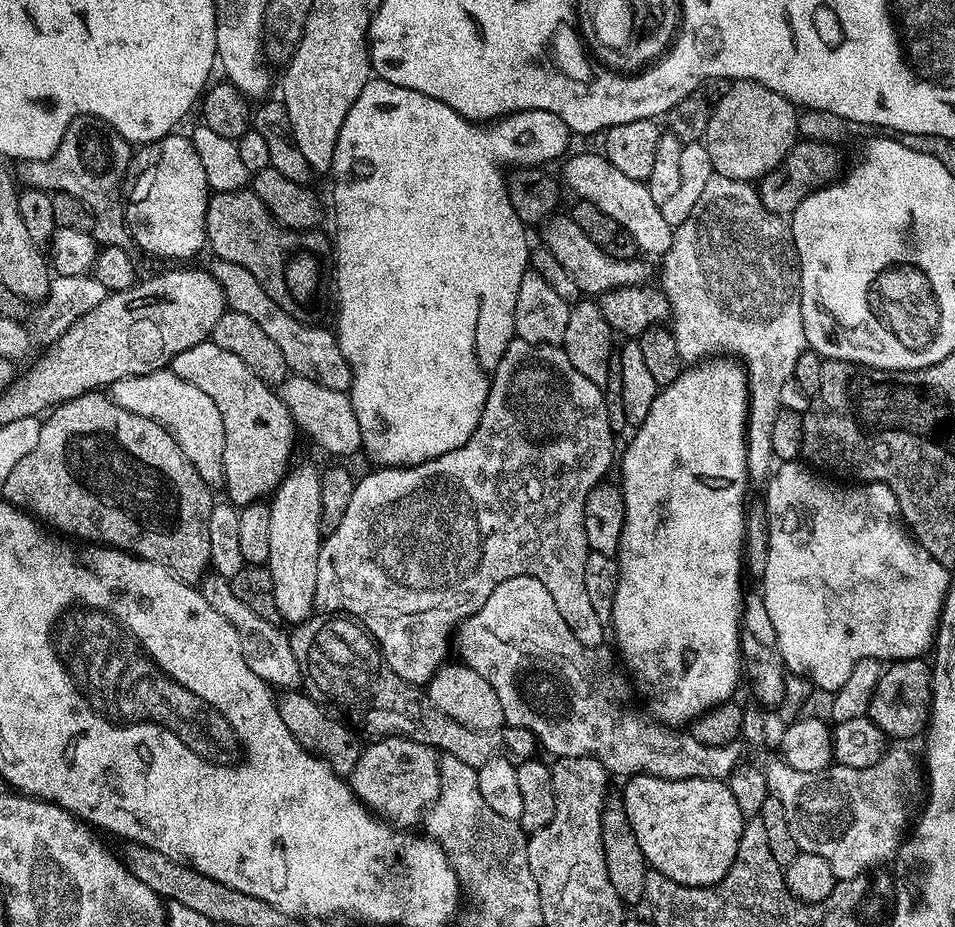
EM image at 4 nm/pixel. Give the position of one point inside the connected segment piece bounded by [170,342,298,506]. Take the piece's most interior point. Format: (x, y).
(259, 434)

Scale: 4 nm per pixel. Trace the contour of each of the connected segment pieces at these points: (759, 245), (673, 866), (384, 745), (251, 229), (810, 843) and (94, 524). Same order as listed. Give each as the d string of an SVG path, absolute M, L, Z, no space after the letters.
M713 175L702 186L702 194L698 194L698 202L694 202L694 210L690 210L690 218L686 222L675 225L670 250L662 257L664 265L660 268L659 287L668 299L668 311L671 316L671 330L676 339L681 361L700 362L713 354L731 354L742 365L748 378L748 430L746 433L746 466L748 478L753 485L763 485L774 471L773 427L774 420L781 410L782 385L792 379L794 366L805 349L808 348L806 330L802 326L802 298L800 297L800 263L794 246L791 223L785 217L774 214L762 206L759 191L747 180L735 180L725 176Z
M641 774L627 777L623 784L626 815L651 871L666 874L682 886L699 888L717 884L727 874L736 860L746 818L725 781L667 780Z
M404 736L376 738L372 745L361 751L357 764L350 775L352 793L381 820L401 829L408 830L416 819L423 817L440 793L440 756L437 749L422 742L407 740Z
M250 190L212 192L206 206L206 244L210 252L212 248L211 255L215 259L246 266L246 270L258 278L262 290L266 290L266 294L270 294L270 298L282 306L285 314L301 322L315 321L315 316L320 312L320 303L324 300L324 267L330 264L330 240L320 230L296 232L285 228Z
M889 747L874 766L866 769L833 763L821 772L807 772L794 770L782 758L766 764L769 793L782 802L794 842L801 852L826 858L837 881L871 873L875 864L891 861L904 843L926 796L925 769L904 748Z
M97 390L87 392L73 400L66 400L63 404L55 405L54 412L64 416L64 428L45 427L38 438L38 446L10 470L6 482L2 485L3 499L9 504L15 504L24 509L25 512L36 517L45 525L53 524L57 533L68 538L75 538L80 542L91 542L96 546L107 546L109 548L120 548L123 552L131 552L133 556L141 556L144 560L157 560L165 564L170 571L180 574L183 568L192 564L191 556L196 552L196 564L200 568L207 569L210 561L208 559L208 523L210 522L210 510L214 503L214 497L208 487L209 481L200 476L198 470L191 464L190 460L179 448L174 436L158 422L143 417L142 414L131 413L112 400L111 395Z

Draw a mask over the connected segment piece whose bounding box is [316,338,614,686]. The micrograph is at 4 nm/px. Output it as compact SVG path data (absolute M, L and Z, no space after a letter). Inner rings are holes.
M513 338L506 346L506 354L502 354L502 362L498 362L496 372L492 376L490 394L486 398L482 418L472 437L461 448L450 450L450 454L442 454L433 460L413 464L411 468L380 466L372 470L376 472L368 472L364 477L361 475L357 479L354 494L350 494L350 506L346 506L346 514L342 514L342 522L338 522L338 526L323 537L320 546L316 595L322 598L322 608L324 604L325 610L332 612L328 614L349 612L350 615L357 616L366 632L368 627L367 635L378 645L383 663L387 664L390 670L394 670L398 678L417 686L427 685L433 674L445 663L444 655L448 652L448 644L450 648L450 640L444 635L448 631L451 633L467 616L473 616L482 606L482 602L490 598L494 586L519 576L538 578L538 582L542 582L542 586L546 586L546 590L552 592L554 602L563 611L564 621L575 631L578 642L591 648L601 647L605 643L606 625L600 621L598 614L594 614L594 606L590 603L590 597L586 595L586 558L590 551L590 541L584 521L590 508L590 497L603 481L600 479L611 468L613 471L612 439L614 433L610 426L610 418L606 414L604 388L594 386L590 378L578 374L578 370L574 370L574 362L570 362L563 347L555 344L531 344ZM428 592L436 593L428 600Z

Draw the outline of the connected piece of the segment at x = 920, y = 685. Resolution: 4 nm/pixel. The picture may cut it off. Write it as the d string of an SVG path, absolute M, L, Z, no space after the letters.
M924 658L898 660L885 667L878 682L878 690L874 690L874 698L870 698L867 716L888 738L896 742L908 742L904 740L925 731L931 707L932 669L929 661Z

